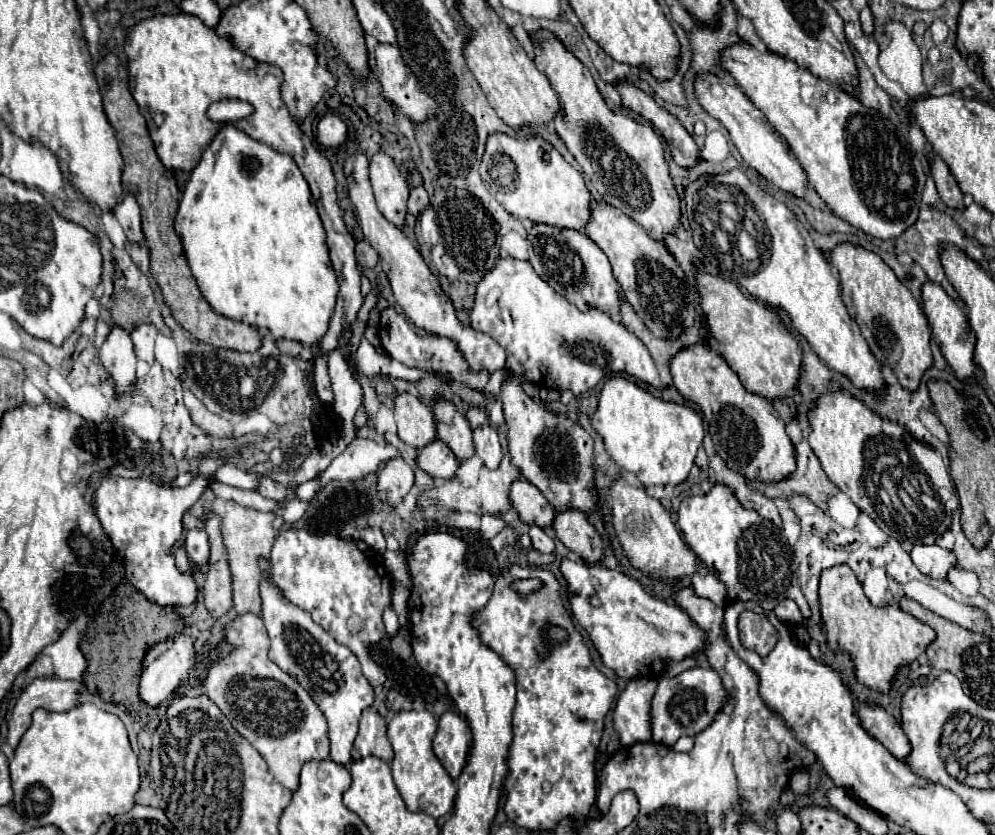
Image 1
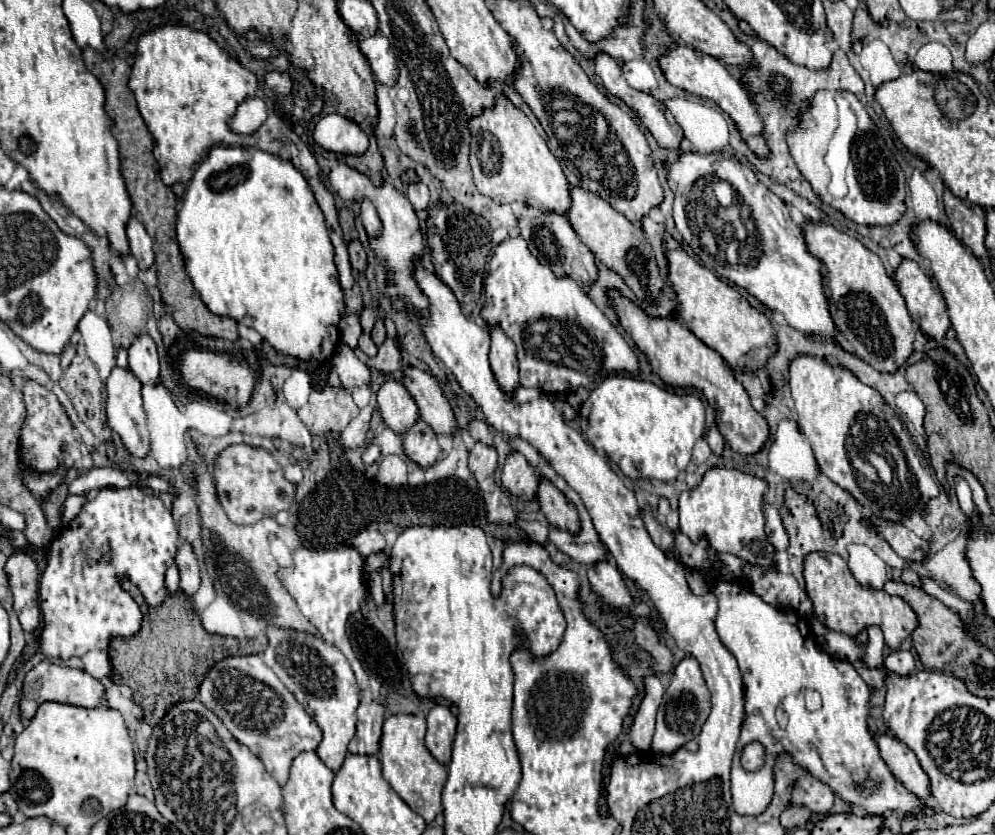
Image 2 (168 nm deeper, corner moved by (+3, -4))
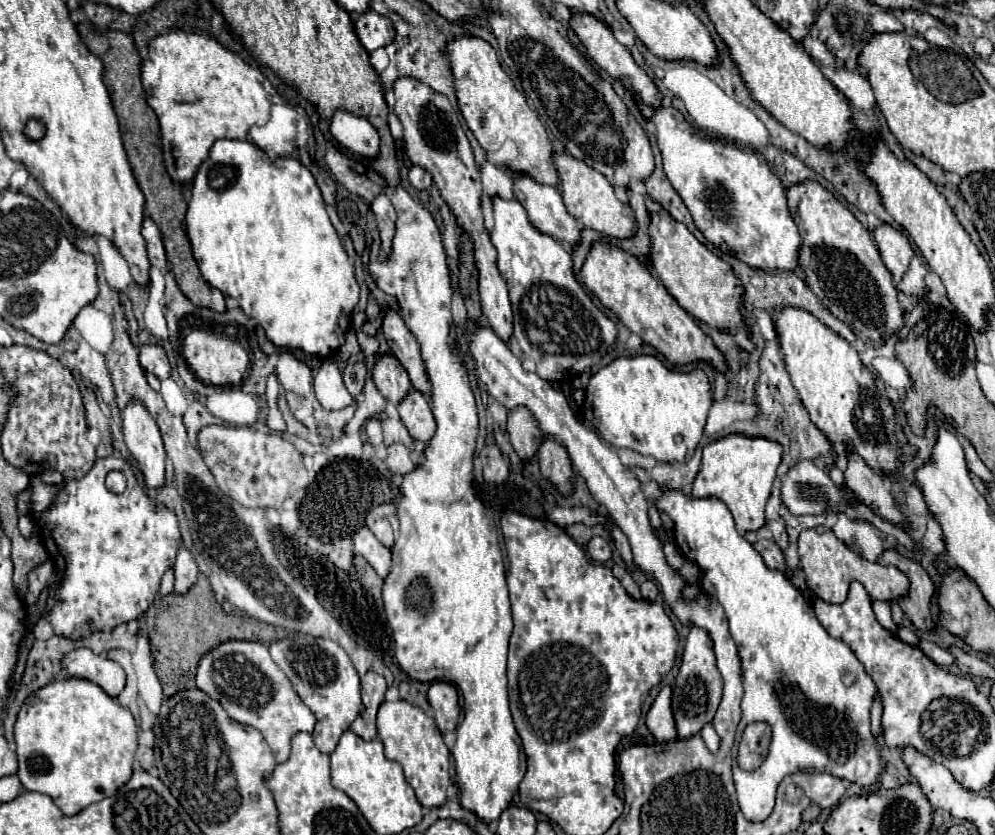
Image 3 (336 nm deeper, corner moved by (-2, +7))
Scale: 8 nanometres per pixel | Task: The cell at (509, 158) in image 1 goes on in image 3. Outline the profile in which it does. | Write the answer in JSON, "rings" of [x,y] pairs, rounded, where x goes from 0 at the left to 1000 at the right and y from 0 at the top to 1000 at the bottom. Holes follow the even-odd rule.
{"rings":[[[463,42],[463,44],[455,44],[449,51],[447,66],[453,80],[461,131],[471,154],[479,164],[481,174],[487,181],[502,181],[506,171],[514,166],[520,174],[520,188],[514,190],[510,200],[522,207],[530,207],[542,219],[560,222],[562,212],[554,193],[556,176],[550,166],[548,152],[544,150],[538,133],[532,131],[528,114],[518,107],[518,99],[514,97],[514,92],[504,83],[497,59],[483,44]]]}

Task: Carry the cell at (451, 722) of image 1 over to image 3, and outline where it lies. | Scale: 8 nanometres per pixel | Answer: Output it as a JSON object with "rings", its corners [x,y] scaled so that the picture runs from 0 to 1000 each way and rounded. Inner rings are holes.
{"rings":[[[435,816],[431,828],[429,828],[431,842],[437,849],[439,859],[439,871],[443,875],[455,875],[459,871],[459,861],[461,861],[461,832],[459,832],[459,823],[455,818],[449,816]]]}

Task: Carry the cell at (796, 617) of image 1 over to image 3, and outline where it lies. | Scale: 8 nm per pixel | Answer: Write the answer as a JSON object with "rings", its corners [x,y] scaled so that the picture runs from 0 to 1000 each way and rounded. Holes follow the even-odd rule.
{"rings":[[[763,646],[759,650],[759,657],[765,662],[765,667],[769,669],[769,674],[775,679],[775,681],[785,681],[789,684],[789,669],[787,669],[787,662],[785,657],[779,653],[779,648],[775,646]]]}

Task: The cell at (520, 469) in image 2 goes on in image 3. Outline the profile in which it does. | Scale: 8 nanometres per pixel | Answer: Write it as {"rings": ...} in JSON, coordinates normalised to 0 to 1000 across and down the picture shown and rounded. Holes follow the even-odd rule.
{"rings":[[[530,487],[514,490],[510,502],[510,516],[520,545],[526,552],[532,552],[542,538],[542,526],[546,526],[546,519],[542,516],[542,507],[538,507],[534,492],[530,492]]]}

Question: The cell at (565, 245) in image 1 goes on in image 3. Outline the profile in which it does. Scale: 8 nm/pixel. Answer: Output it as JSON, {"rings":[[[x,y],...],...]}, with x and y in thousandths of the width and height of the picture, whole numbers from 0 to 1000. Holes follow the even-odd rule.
{"rings":[[[520,210],[516,217],[516,231],[530,250],[532,265],[546,279],[556,281],[562,289],[578,293],[582,291],[582,267],[570,255],[564,229],[558,222],[538,219],[532,210]]]}

